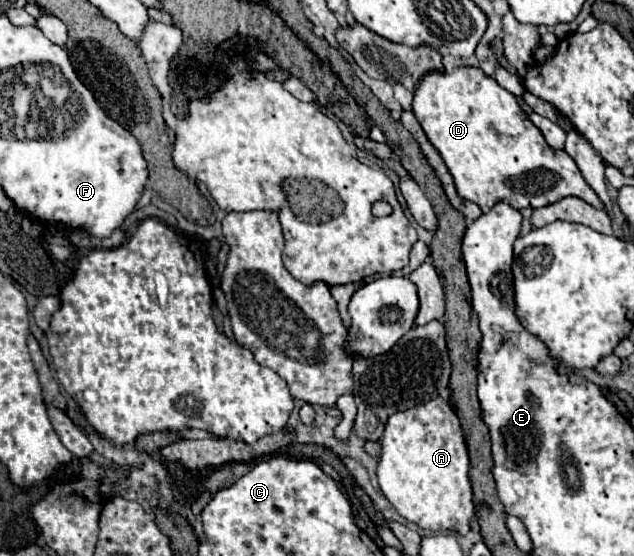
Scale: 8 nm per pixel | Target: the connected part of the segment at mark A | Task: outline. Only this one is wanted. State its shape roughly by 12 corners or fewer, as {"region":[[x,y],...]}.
{"region":[[436,398],[386,420],[378,482],[406,520],[468,534],[458,416]]}

